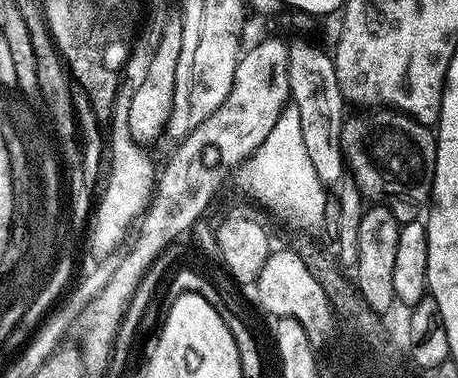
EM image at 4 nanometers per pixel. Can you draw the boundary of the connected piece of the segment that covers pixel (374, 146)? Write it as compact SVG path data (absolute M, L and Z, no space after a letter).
M371 109L368 115L351 115L344 118L339 130L339 145L343 151L346 170L360 195L368 204L387 207L400 225L420 218L431 202L431 187L435 183L436 136L432 128L424 127L416 119L394 109Z

